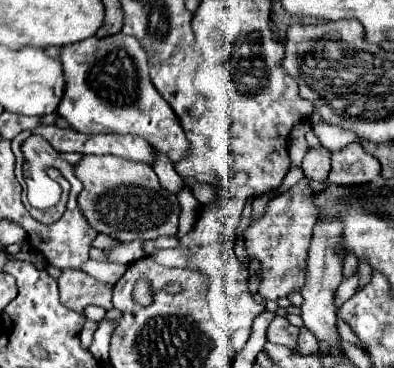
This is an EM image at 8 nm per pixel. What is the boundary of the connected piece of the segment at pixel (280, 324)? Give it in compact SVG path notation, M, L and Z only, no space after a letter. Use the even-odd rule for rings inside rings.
M275 316L267 328L267 340L275 344L297 346L297 336L299 336L299 328L289 324L287 318L281 318L281 316Z

